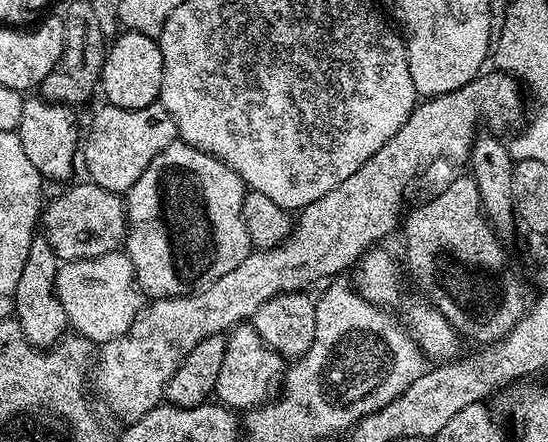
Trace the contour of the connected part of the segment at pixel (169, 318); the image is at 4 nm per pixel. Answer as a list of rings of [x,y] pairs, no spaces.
[[[482,73],[455,92],[418,101],[411,116],[407,116],[407,124],[403,124],[403,128],[399,128],[399,132],[395,132],[395,136],[391,136],[391,140],[387,140],[387,144],[383,144],[383,148],[379,148],[379,152],[375,152],[375,156],[371,156],[371,160],[367,160],[367,164],[363,164],[359,172],[347,176],[347,180],[343,180],[339,188],[331,188],[327,196],[307,204],[299,211],[293,230],[281,245],[270,250],[253,250],[247,256],[247,260],[243,260],[243,264],[238,264],[233,271],[227,272],[227,276],[219,276],[219,280],[201,290],[194,290],[192,294],[150,301],[137,315],[137,319],[123,338],[100,343],[95,354],[95,365],[91,370],[91,386],[101,393],[101,398],[109,405],[110,412],[118,414],[119,417],[125,418],[124,420],[142,418],[144,414],[151,412],[151,408],[162,405],[171,376],[175,376],[182,360],[188,356],[191,348],[195,348],[195,344],[224,335],[234,326],[248,323],[255,316],[255,312],[259,312],[259,308],[263,308],[263,304],[267,304],[267,300],[275,296],[305,292],[310,289],[308,286],[315,285],[320,278],[333,280],[341,276],[345,269],[346,273],[365,251],[384,243],[381,241],[396,226],[398,229],[402,225],[403,215],[407,210],[405,193],[408,192],[409,185],[432,162],[446,158],[449,162],[464,163],[468,159],[473,152],[473,144],[479,137],[477,125],[481,121],[497,130],[503,129],[504,126],[520,127],[526,117],[525,102],[521,99],[522,83],[511,74],[492,73]]]

